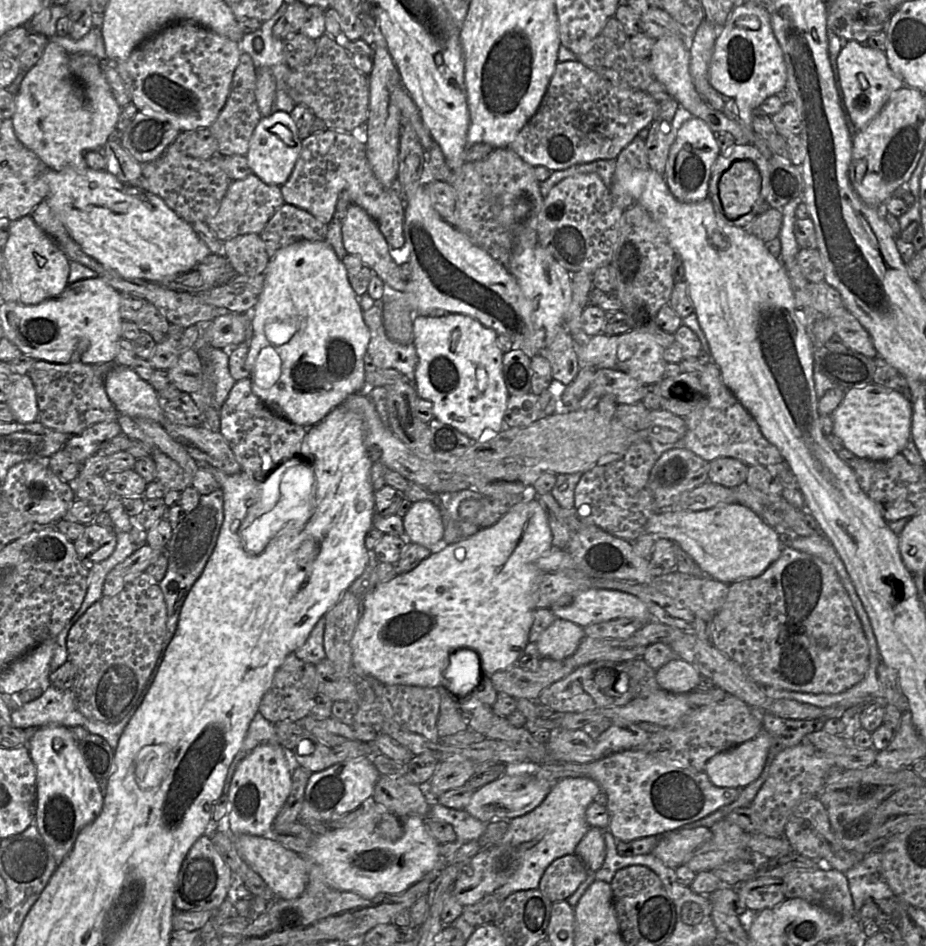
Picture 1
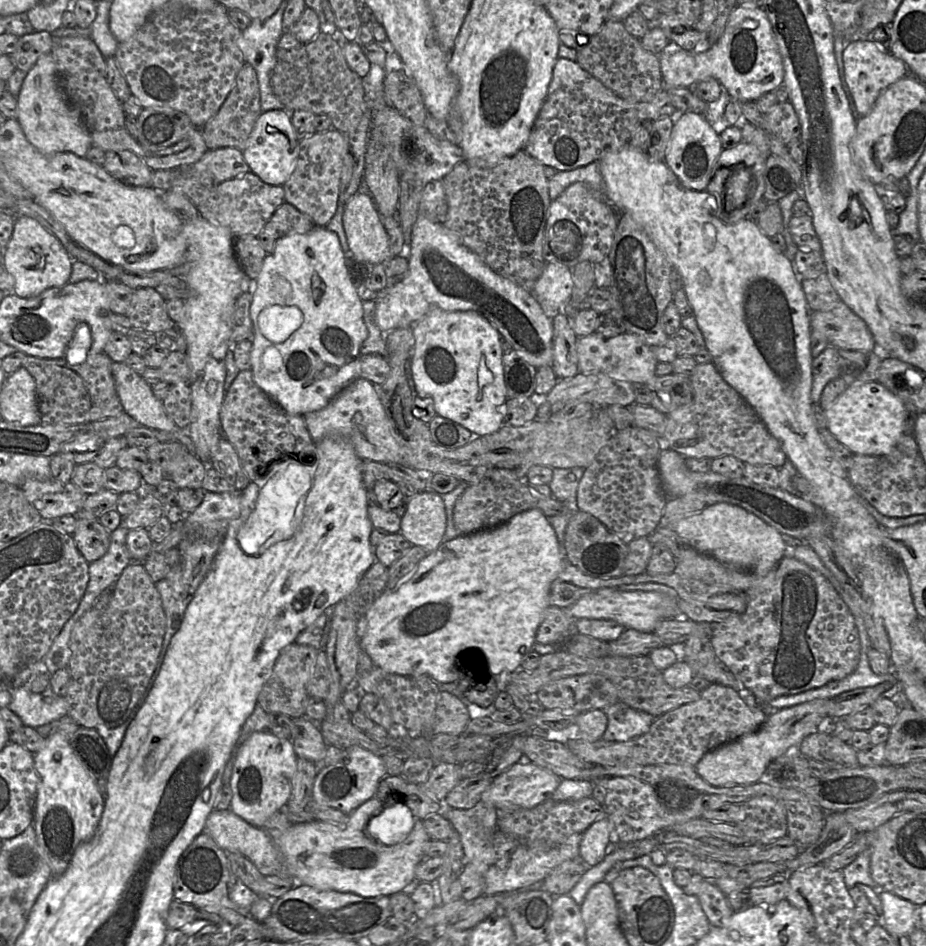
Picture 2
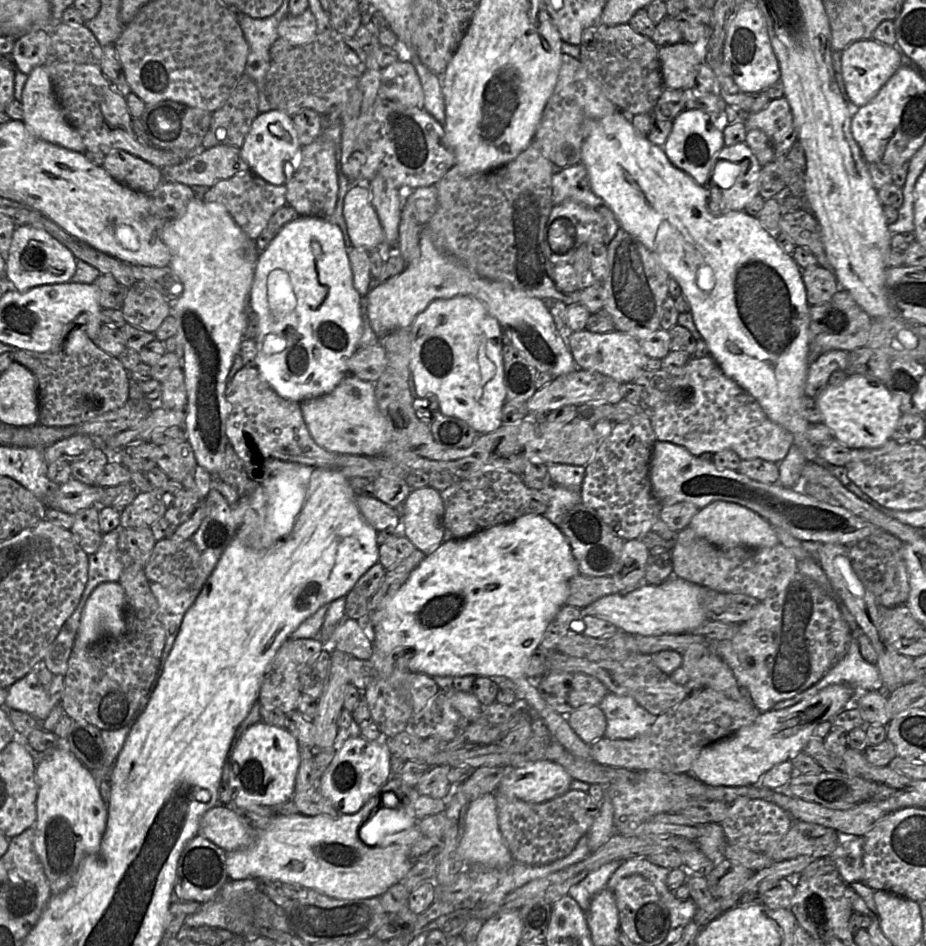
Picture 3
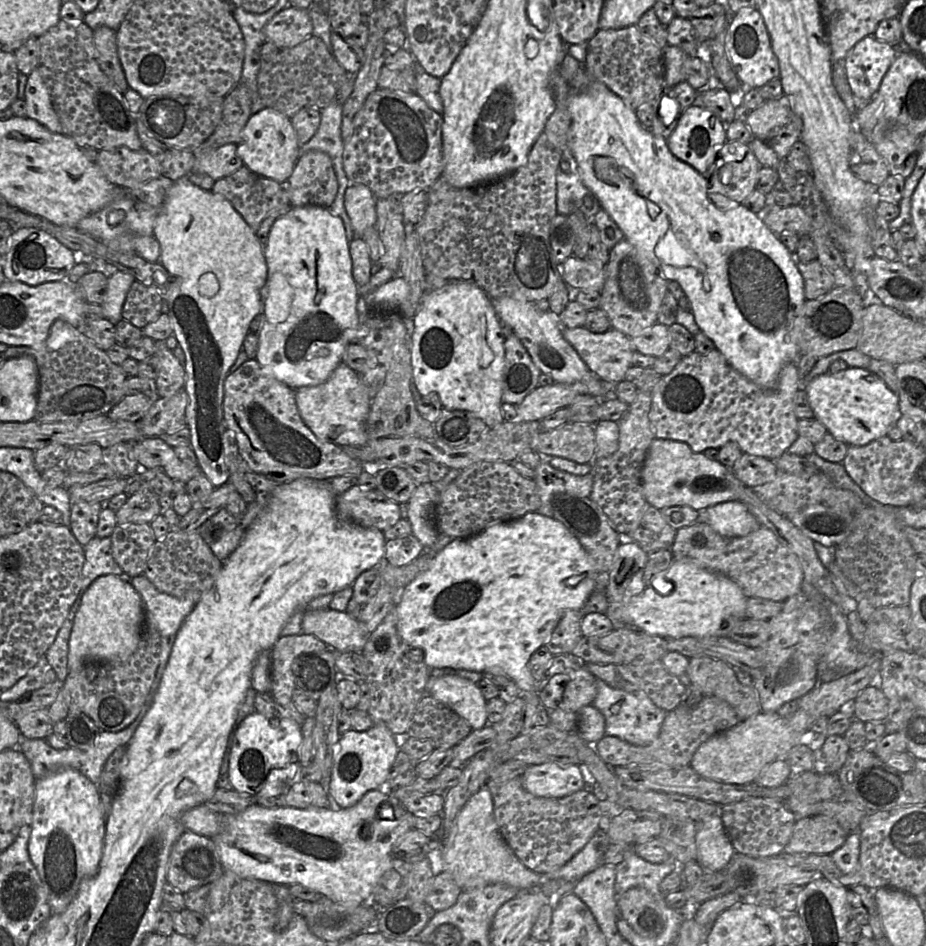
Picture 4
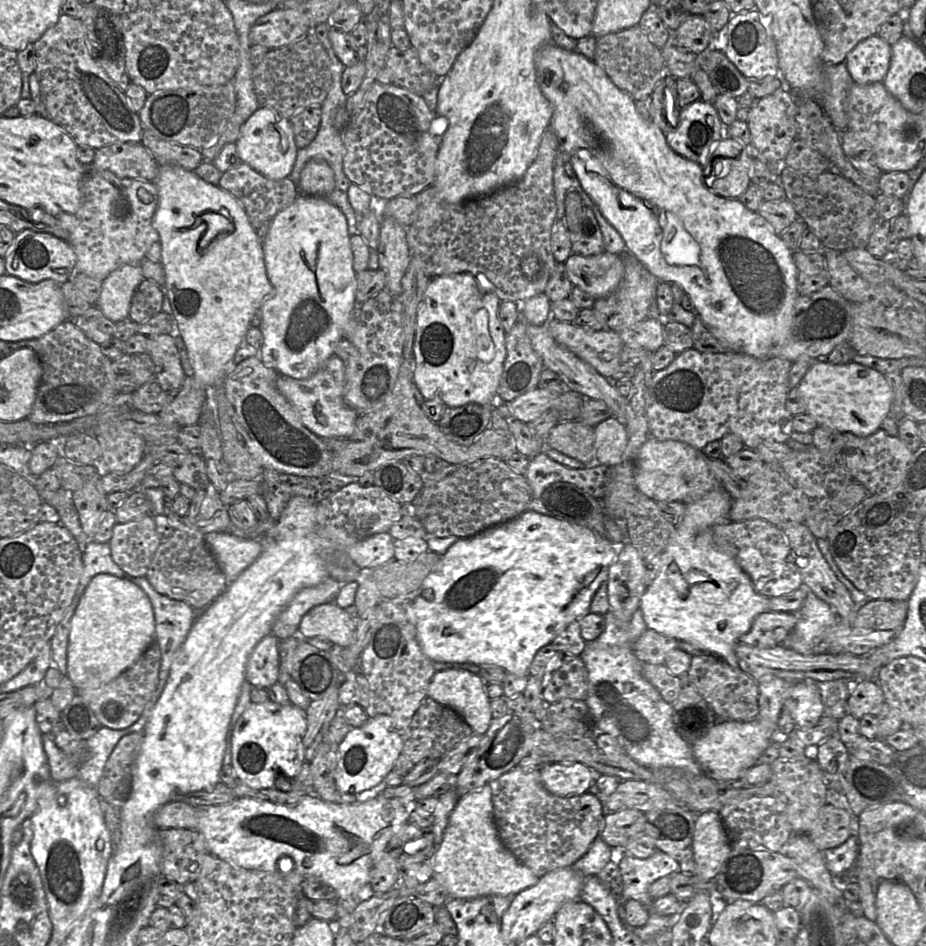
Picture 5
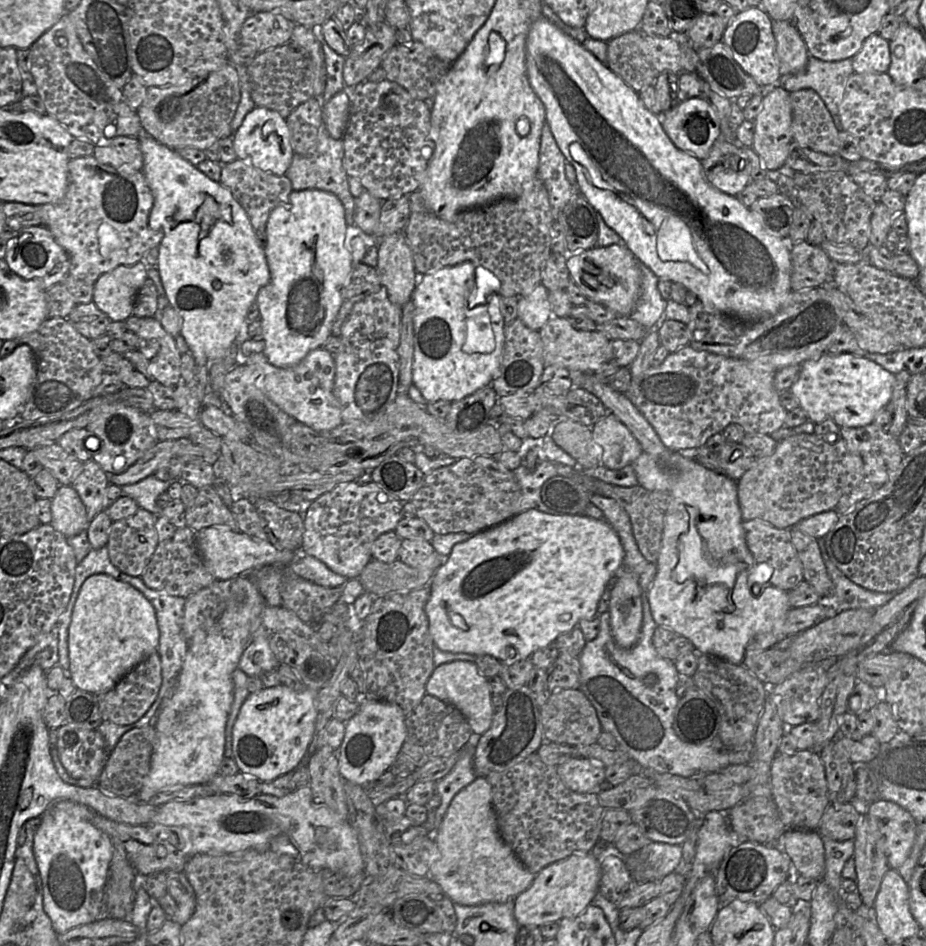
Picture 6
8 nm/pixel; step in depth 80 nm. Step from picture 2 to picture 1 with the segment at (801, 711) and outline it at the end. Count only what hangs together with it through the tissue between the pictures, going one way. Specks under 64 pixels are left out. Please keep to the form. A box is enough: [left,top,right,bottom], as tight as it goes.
[704,728,771,788]

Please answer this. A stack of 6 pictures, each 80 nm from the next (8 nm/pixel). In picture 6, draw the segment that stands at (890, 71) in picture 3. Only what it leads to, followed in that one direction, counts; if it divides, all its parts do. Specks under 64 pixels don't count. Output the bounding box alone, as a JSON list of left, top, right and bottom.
[852,35,891,74]

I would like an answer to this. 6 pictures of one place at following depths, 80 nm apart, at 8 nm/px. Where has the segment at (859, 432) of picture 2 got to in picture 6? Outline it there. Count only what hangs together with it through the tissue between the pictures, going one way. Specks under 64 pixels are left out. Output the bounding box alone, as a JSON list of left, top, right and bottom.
[791,353,896,427]

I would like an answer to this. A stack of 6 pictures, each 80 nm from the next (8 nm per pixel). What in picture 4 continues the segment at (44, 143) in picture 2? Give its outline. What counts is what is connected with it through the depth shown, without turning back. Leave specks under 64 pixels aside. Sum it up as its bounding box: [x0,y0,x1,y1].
[24,67,63,134]

